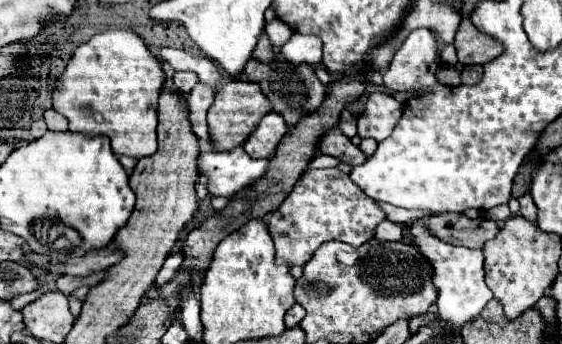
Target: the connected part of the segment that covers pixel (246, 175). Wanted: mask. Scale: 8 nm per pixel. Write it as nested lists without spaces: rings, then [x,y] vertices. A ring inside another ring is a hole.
[[[239,145],[233,151],[207,151],[199,155],[199,171],[209,177],[209,193],[233,197],[249,183],[261,179],[267,173],[269,159],[251,159]]]

